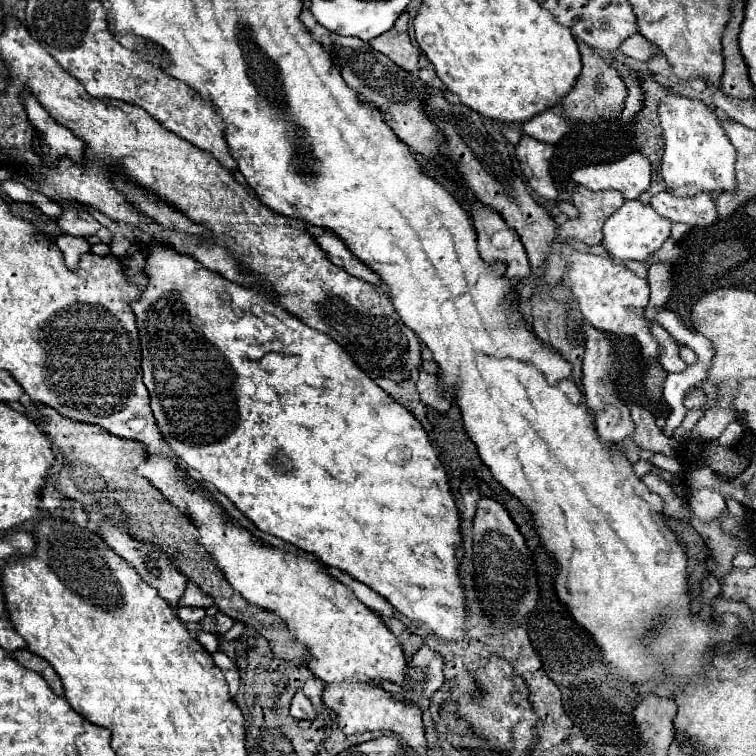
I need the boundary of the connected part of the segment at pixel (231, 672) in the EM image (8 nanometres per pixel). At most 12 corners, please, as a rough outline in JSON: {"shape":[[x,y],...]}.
{"shape":[[216,651],[214,663],[222,669],[230,695],[240,687],[240,669],[226,653]]}

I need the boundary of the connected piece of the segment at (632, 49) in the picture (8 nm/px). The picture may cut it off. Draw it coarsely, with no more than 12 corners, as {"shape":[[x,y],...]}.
{"shape":[[640,33],[630,35],[618,47],[624,55],[650,61],[652,43]]}

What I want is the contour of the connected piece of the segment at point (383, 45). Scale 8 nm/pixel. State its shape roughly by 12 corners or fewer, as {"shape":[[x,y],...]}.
{"shape":[[408,13],[370,45],[404,71],[416,71]]}

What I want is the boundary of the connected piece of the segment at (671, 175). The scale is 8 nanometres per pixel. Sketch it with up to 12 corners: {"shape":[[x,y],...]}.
{"shape":[[666,93],[662,179],[676,197],[732,191],[718,111]]}

